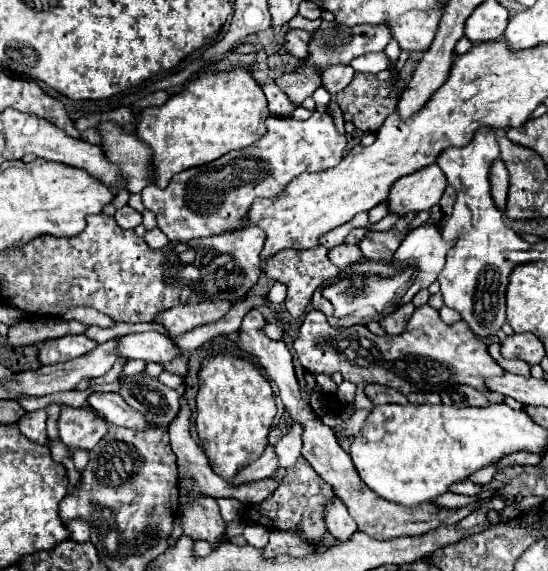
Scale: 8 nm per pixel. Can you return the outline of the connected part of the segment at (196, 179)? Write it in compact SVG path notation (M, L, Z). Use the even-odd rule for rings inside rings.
M314 112L308 120L300 122L294 118L282 118L282 116L268 116L266 118L266 128L268 132L254 142L248 148L242 150L232 150L224 156L220 156L218 160L206 164L206 166L196 166L190 170L184 170L180 174L176 174L168 188L160 190L154 184L146 186L142 190L142 202L144 206L156 214L158 218L158 228L170 238L170 240L180 240L180 242L188 242L194 238L206 238L206 236L216 236L216 234L224 234L224 232L232 232L240 228L240 220L244 218L244 214L248 212L248 208L252 206L254 198L272 198L278 196L286 184L290 180L294 180L296 176L300 176L302 172L320 172L326 168L336 166L342 156L344 156L344 148L346 148L346 136L336 132L334 124L332 124L332 116L328 112Z

